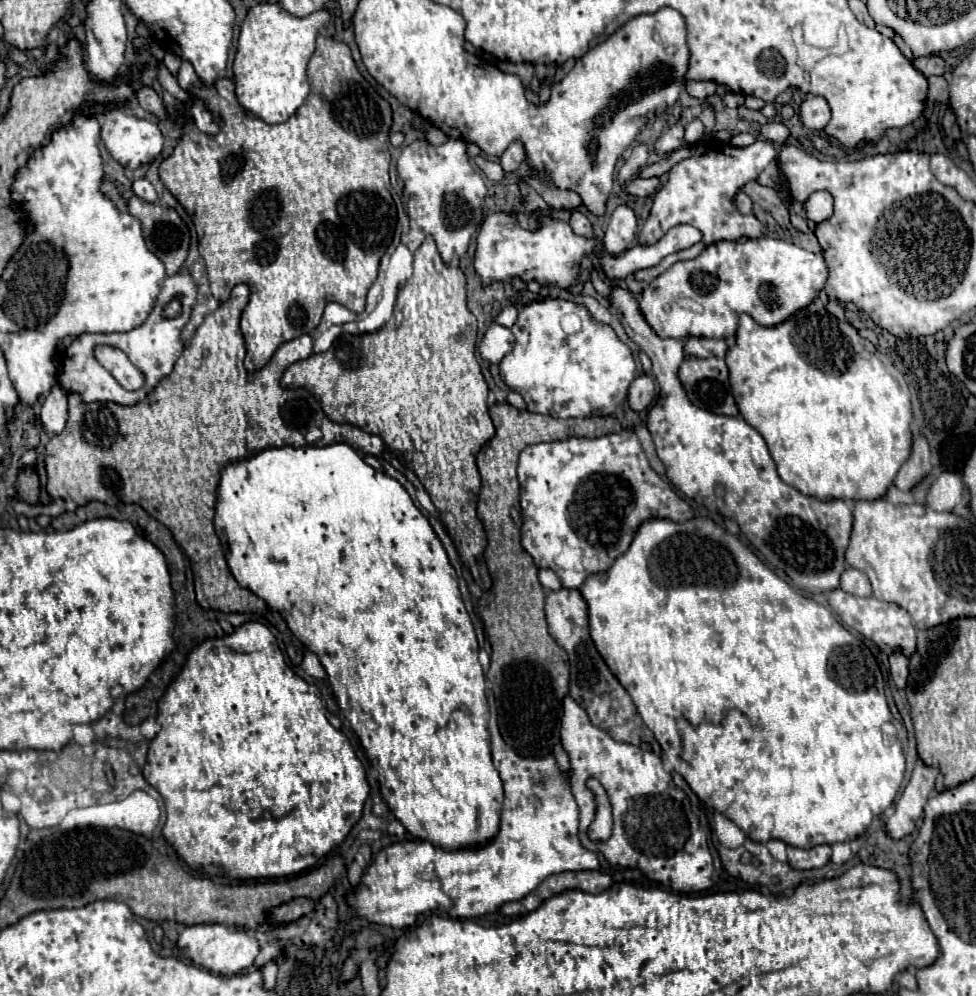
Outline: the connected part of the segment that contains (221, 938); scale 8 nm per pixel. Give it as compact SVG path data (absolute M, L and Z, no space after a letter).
M196 924L196 926L186 926L180 932L178 950L182 952L182 956L192 960L196 966L202 966L222 976L232 976L252 966L254 958L258 956L260 944L254 936L246 932L230 932L222 924Z

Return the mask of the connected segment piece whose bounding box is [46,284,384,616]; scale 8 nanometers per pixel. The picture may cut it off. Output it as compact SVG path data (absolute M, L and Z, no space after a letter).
M246 284L234 286L232 296L228 298L228 302L222 302L222 306L220 306L216 312L212 312L212 314L208 314L208 316L204 318L204 322L200 324L200 328L198 328L196 334L192 336L190 344L184 348L182 356L180 356L178 362L174 364L174 370L170 372L170 376L166 376L166 378L164 378L142 402L138 402L136 406L120 406L120 404L114 404L114 402L84 404L84 402L80 400L80 396L70 394L70 396L68 396L68 422L66 422L66 428L64 428L62 434L56 434L56 436L46 444L46 472L48 472L46 490L48 490L48 494L50 494L53 500L72 498L78 506L84 506L84 504L88 504L88 502L92 502L92 500L98 500L98 502L104 502L104 504L118 504L120 500L140 504L148 514L152 514L158 522L162 522L162 524L172 532L174 540L176 540L178 546L184 550L184 554L188 556L188 560L200 566L202 590L204 590L204 594L206 594L206 598L208 598L208 604L210 604L214 610L220 610L220 612L226 612L226 614L230 614L230 612L246 612L246 614L258 614L258 616L262 616L264 610L266 610L264 600L260 600L254 592L250 592L248 588L242 588L242 586L234 580L234 576L230 574L230 570L228 570L228 566L226 566L224 552L222 552L220 540L218 540L216 530L214 530L214 504L216 504L216 494L218 494L218 484L220 484L220 474L222 474L220 470L226 468L226 466L232 464L232 462L238 462L238 460L244 460L244 458L252 458L252 456L256 456L258 452L262 452L264 448L282 448L282 446L294 446L294 448L298 448L298 446L306 446L306 444L308 444L308 442L306 442L306 430L310 428L310 424L324 430L324 438L328 438L328 444L346 442L348 446L352 446L356 452L360 452L360 454L364 454L364 456L370 454L370 456L378 456L378 458L380 458L380 456L382 456L382 450L384 450L384 440L382 440L380 436L376 436L376 434L364 432L364 430L358 428L358 426L330 422L330 420L324 416L320 404L318 404L306 390L284 390L284 388L280 388L280 378L282 378L284 370L286 370L290 364L294 364L294 362L298 362L298 360L304 360L304 358L308 358L308 356L314 352L314 350L312 350L312 348L314 348L314 340L312 340L312 336L308 336L308 334L304 334L304 336L300 336L300 338L294 338L294 340L282 344L282 346L276 350L276 354L272 356L272 360L266 364L264 370L254 372L254 374L248 374L248 372L246 372L246 368L244 368L244 364L242 364L242 362L244 362L244 338L242 338L238 320L240 320L242 310L244 310L246 304L248 304L248 296L250 296L250 288L248 288Z

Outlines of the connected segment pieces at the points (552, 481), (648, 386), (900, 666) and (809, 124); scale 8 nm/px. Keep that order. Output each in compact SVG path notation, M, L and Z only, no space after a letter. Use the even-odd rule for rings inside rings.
M620 432L620 434L608 434L608 436L602 436L602 438L570 438L570 440L564 440L564 442L544 442L544 444L534 444L534 446L528 446L522 450L520 454L520 462L518 462L518 482L520 482L520 504L522 504L522 516L524 516L524 524L522 524L522 546L524 550L534 558L534 564L538 568L552 568L554 572L558 572L558 576L562 578L562 586L564 588L580 588L584 584L584 580L590 576L590 574L596 574L596 572L606 572L612 562L622 556L638 526L650 518L668 518L668 520L676 520L676 522L684 522L684 520L690 520L694 518L694 510L690 508L690 504L686 504L686 500L682 500L676 490L664 482L648 464L644 452L642 452L642 446L640 446L640 440L634 432ZM566 550L572 550L578 554L578 560L576 560L576 566L572 564L566 564L564 560L564 554L568 554Z
M640 376L632 382L628 392L628 404L634 412L644 412L654 404L654 380L650 376Z
M892 654L890 656L890 674L892 680L898 688L906 688L906 680L908 680L908 658L902 654Z
M808 96L800 106L800 120L806 128L822 130L830 120L830 106L822 96Z

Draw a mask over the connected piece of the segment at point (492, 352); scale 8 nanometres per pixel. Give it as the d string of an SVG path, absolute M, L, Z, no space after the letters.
M492 324L486 330L478 350L484 360L498 364L512 350L512 346L514 346L514 336L512 336L510 328L504 328L500 324Z

